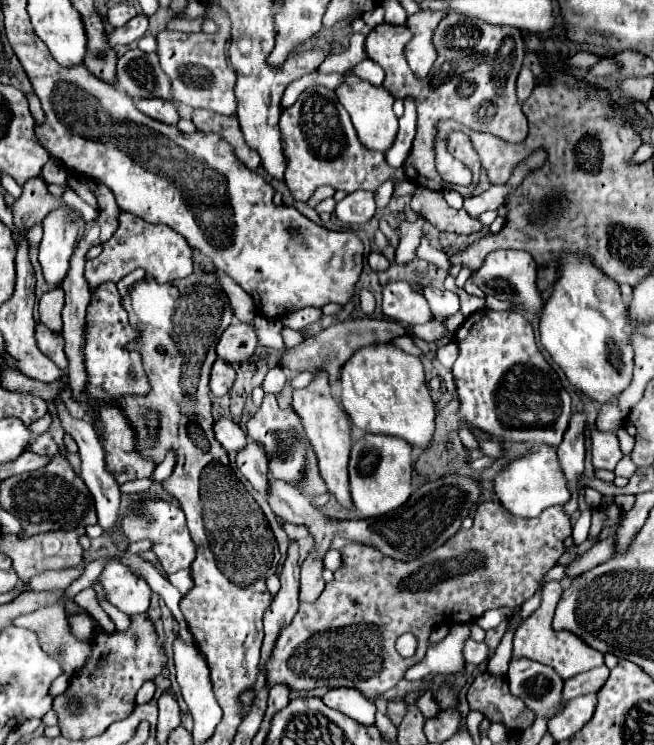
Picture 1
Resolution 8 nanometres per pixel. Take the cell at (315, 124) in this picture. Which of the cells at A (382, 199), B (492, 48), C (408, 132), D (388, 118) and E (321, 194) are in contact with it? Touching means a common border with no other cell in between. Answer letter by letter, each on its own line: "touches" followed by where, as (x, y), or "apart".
A: touches (386, 181)
B: touches (403, 173)
C: touches (388, 163)
D: touches (353, 125)
E: touches (321, 186)

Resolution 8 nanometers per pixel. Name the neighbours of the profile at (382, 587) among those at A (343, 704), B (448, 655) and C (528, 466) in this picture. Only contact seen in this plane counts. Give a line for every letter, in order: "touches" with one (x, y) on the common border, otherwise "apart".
A: touches (355, 689)
B: touches (417, 662)
C: touches (525, 516)

